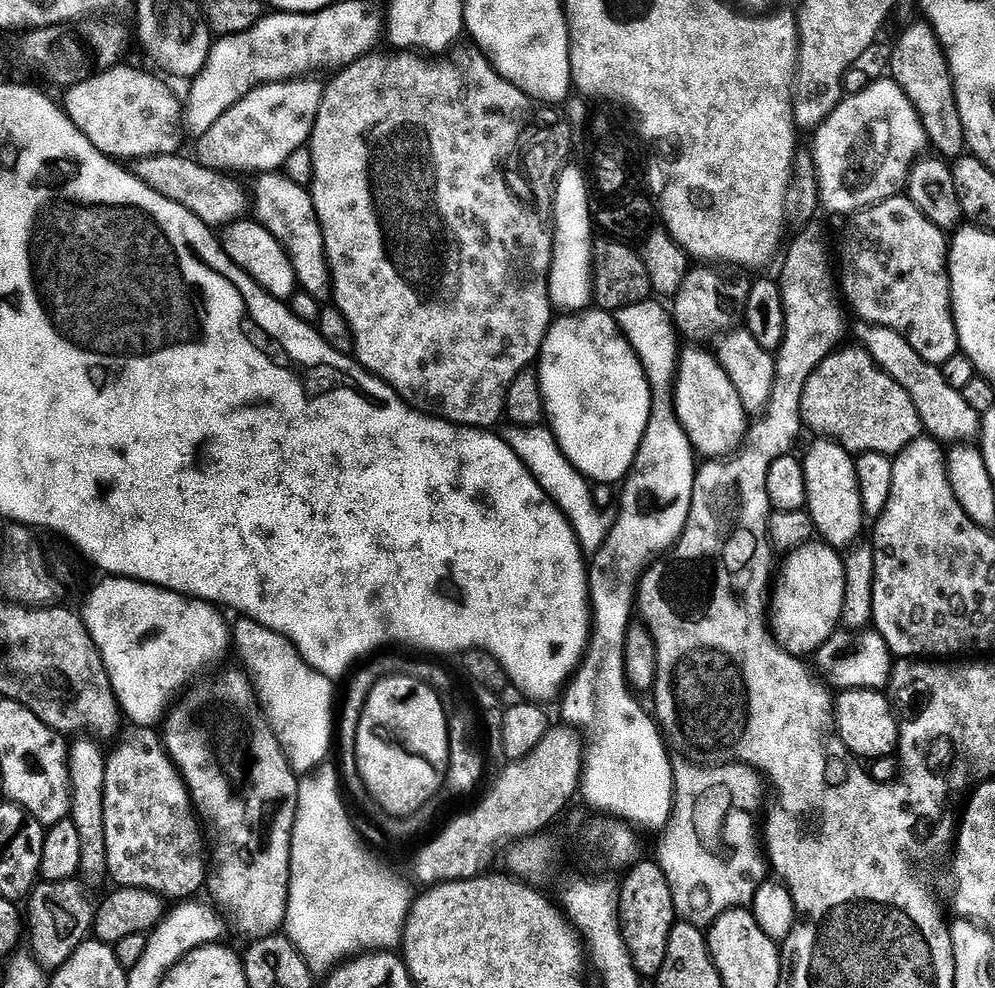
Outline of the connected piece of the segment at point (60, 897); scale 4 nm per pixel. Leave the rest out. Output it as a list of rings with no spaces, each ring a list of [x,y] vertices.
[[[79,879],[53,880],[51,882],[37,883],[30,894],[32,900],[28,910],[28,928],[31,934],[32,954],[44,965],[45,969],[55,970],[61,968],[78,950],[78,946],[89,939],[96,922],[97,901],[92,901],[88,888],[79,884]]]

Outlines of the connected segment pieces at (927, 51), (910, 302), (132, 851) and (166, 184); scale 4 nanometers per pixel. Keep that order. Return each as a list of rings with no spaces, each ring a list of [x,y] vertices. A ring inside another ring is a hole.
[[[912,24],[901,34],[900,41],[892,52],[890,76],[906,94],[906,98],[910,98],[914,110],[920,116],[924,132],[928,135],[928,144],[936,151],[933,153],[948,162],[955,162],[959,156],[965,155],[964,127],[958,110],[948,55],[940,45],[931,24]]]
[[[904,194],[891,196],[870,208],[861,208],[859,212],[851,213],[847,220],[844,245],[840,248],[840,276],[838,272],[846,304],[848,299],[847,307],[852,307],[865,324],[877,324],[902,334],[926,362],[943,366],[946,358],[953,356],[960,347],[956,317],[952,314],[952,282],[948,278],[950,240],[945,229],[934,226],[934,222],[930,222],[930,218],[926,218],[926,214],[922,214]]]
[[[129,727],[129,732],[120,740],[120,745],[107,757],[105,766],[104,806],[105,806],[105,834],[106,834],[106,858],[108,859],[107,875],[112,878],[113,885],[122,888],[141,888],[152,893],[157,898],[163,898],[168,902],[184,902],[192,896],[204,884],[204,840],[200,837],[200,824],[198,813],[192,803],[192,797],[188,794],[188,786],[184,777],[180,775],[179,768],[172,763],[172,757],[168,749],[162,743],[162,736],[156,728]]]
[[[180,155],[144,156],[131,165],[130,171],[163,196],[186,206],[203,224],[213,230],[223,229],[245,215],[244,196],[234,185],[218,173],[211,172],[216,170],[199,159],[187,160]]]

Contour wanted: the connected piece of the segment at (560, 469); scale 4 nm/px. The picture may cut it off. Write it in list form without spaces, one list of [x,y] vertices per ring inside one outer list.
[[[537,426],[534,428],[511,429],[506,439],[510,447],[518,454],[520,461],[530,470],[530,474],[538,482],[538,486],[556,503],[556,507],[572,524],[576,531],[576,538],[580,541],[580,547],[585,553],[595,554],[604,544],[606,535],[606,520],[600,517],[596,509],[596,500],[592,497],[593,485],[588,477],[583,476],[572,463],[564,457],[560,443],[551,427]]]

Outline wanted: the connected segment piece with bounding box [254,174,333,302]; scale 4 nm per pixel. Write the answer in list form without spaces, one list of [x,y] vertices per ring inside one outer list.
[[[260,174],[256,180],[255,219],[278,238],[292,258],[297,285],[321,302],[333,299],[332,272],[328,269],[328,255],[324,249],[324,235],[312,205],[312,193],[298,186],[283,174]]]

